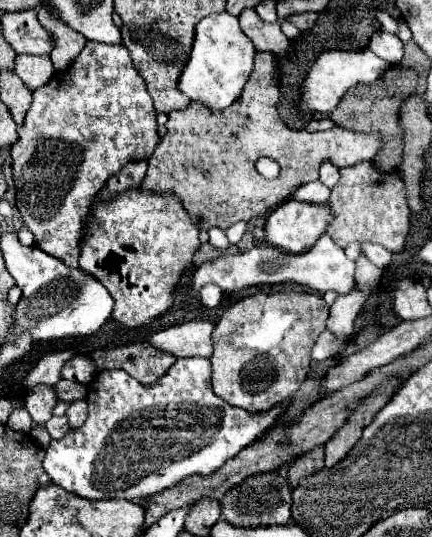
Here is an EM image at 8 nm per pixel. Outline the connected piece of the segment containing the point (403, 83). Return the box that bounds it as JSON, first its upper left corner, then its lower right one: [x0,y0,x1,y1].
[314,67,416,173]

